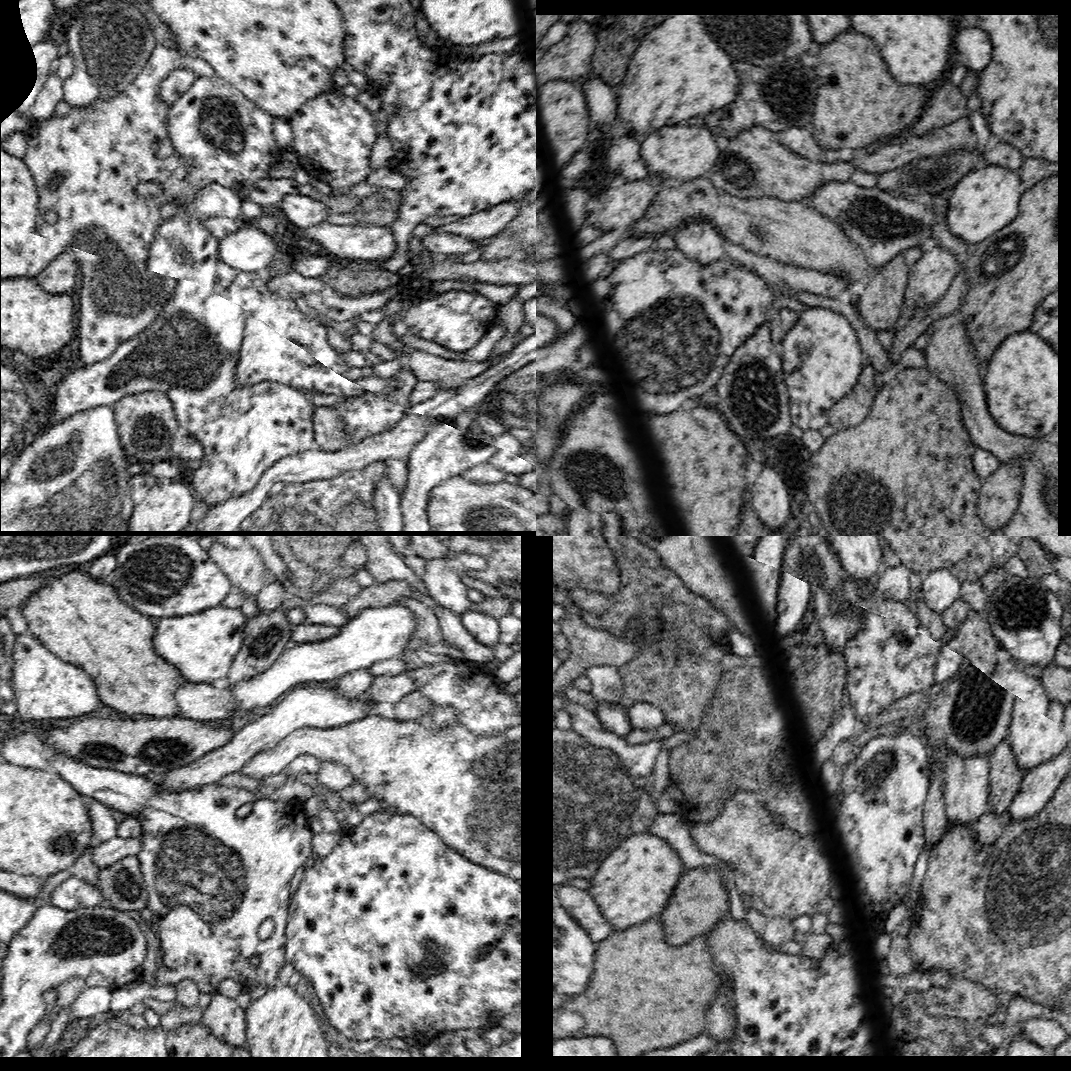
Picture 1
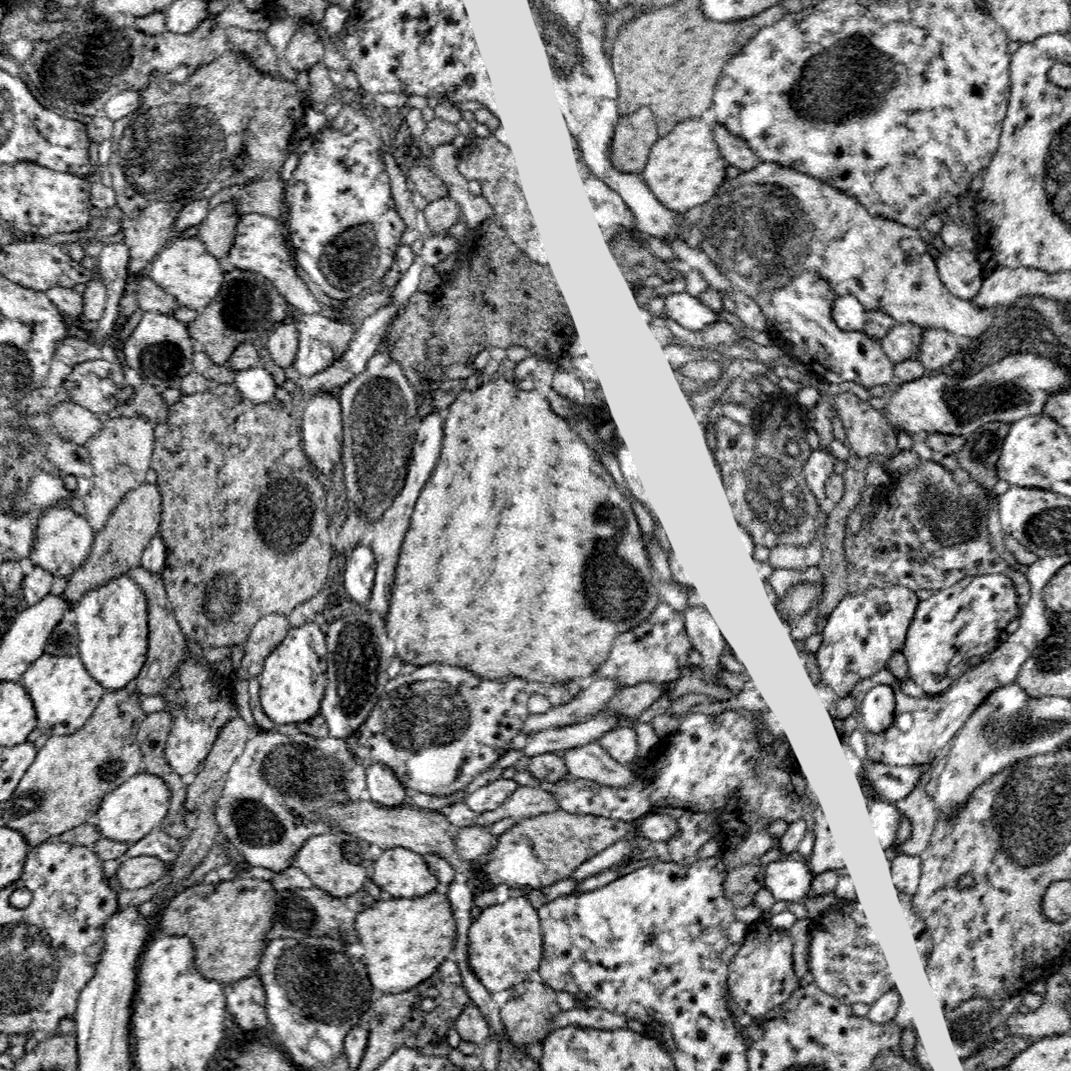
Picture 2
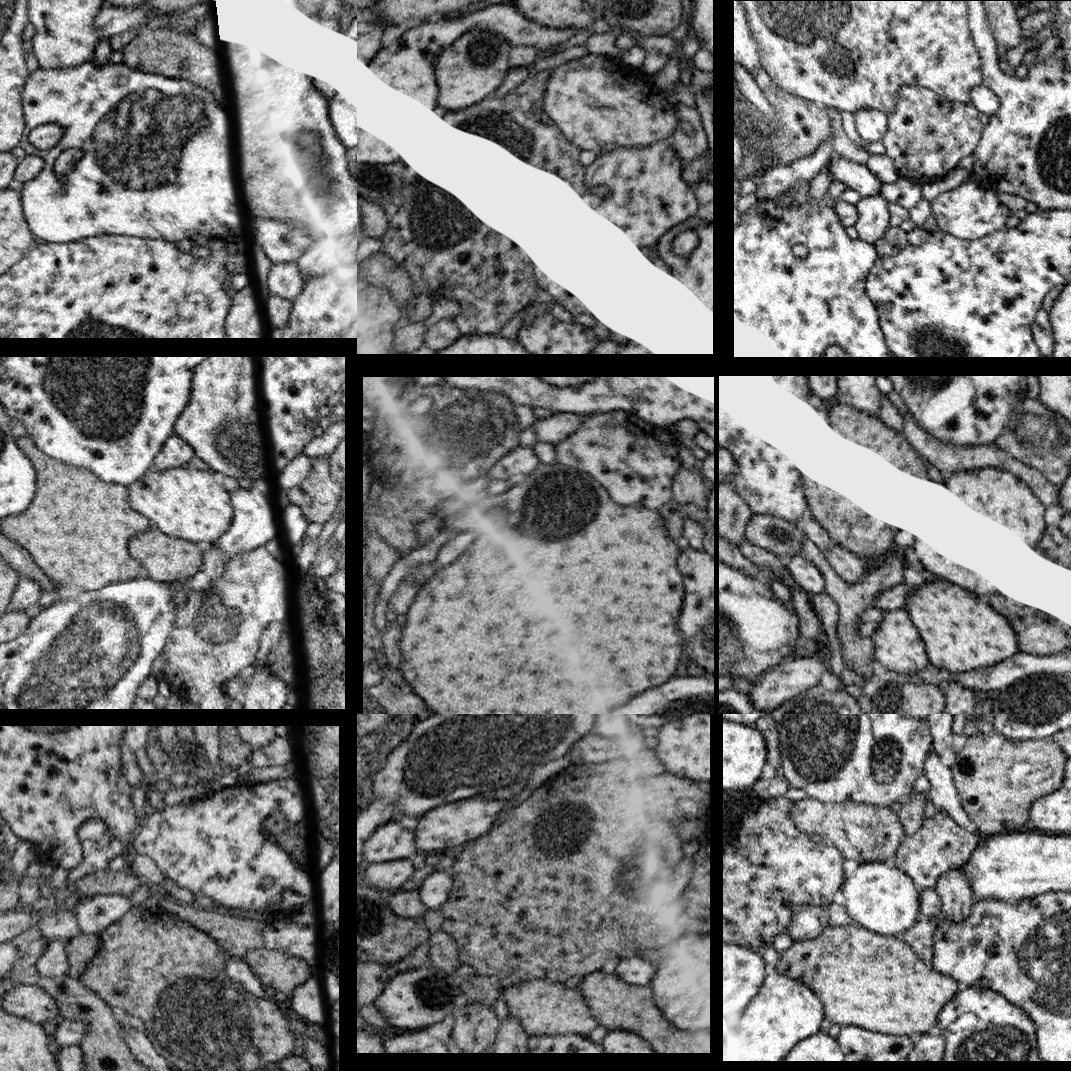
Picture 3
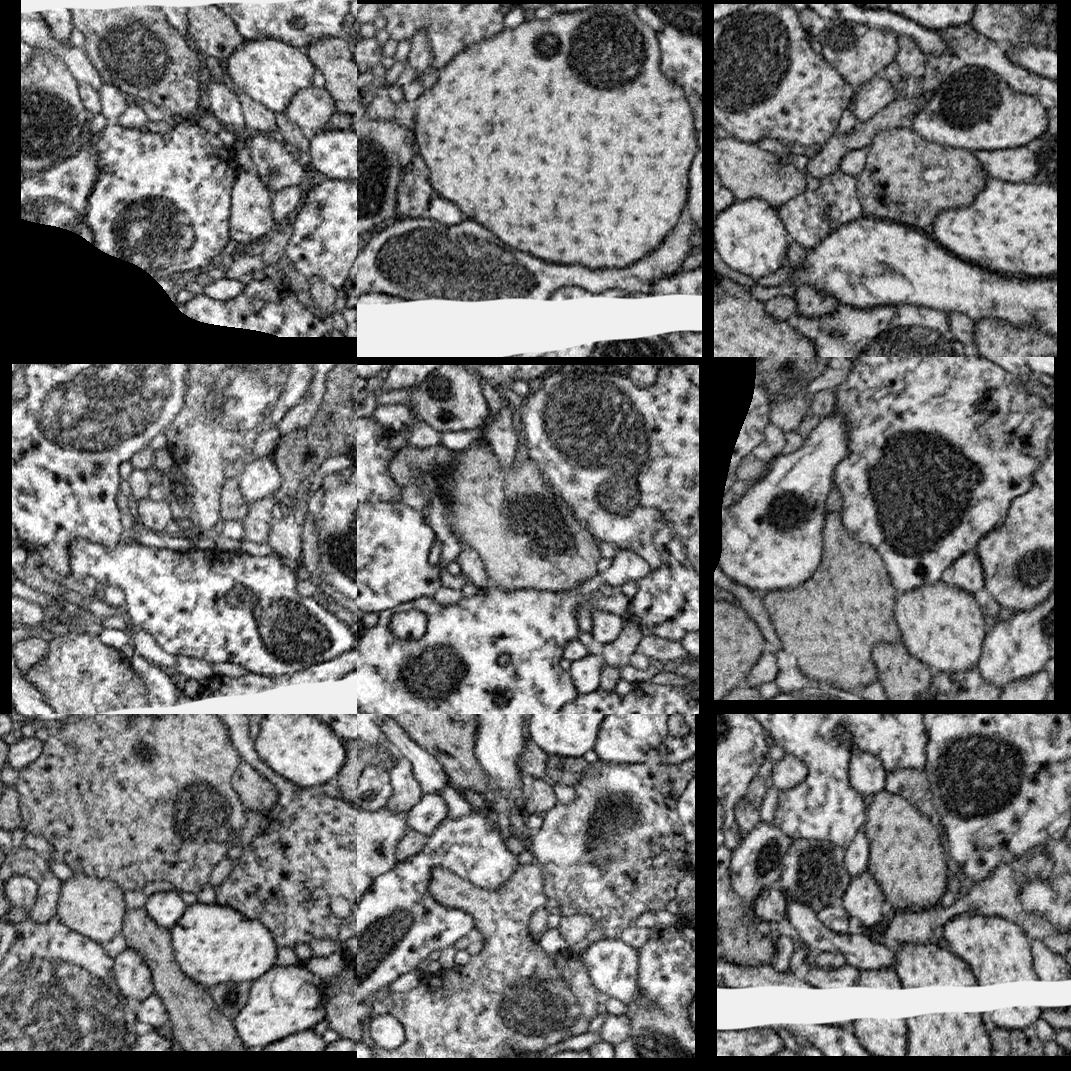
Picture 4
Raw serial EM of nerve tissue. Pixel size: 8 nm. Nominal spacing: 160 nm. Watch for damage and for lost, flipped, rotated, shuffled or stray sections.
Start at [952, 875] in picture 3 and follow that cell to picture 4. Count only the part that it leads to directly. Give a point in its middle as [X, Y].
[810, 304]

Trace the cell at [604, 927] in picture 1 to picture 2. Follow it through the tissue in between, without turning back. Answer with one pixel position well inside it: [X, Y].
[736, 155]

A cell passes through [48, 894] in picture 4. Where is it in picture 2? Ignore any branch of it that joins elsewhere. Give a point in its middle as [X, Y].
[73, 423]

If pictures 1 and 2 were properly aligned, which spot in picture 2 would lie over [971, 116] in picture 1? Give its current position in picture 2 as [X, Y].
[124, 889]

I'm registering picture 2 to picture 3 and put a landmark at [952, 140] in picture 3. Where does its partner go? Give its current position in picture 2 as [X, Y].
[842, 974]

